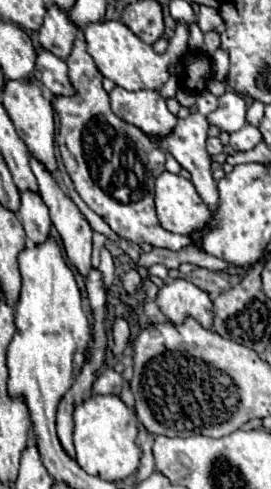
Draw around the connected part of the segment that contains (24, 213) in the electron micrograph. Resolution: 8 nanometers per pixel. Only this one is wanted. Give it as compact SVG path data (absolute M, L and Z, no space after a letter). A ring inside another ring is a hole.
M22 192L20 194L20 210L18 210L18 220L22 222L22 228L26 230L26 236L32 244L42 244L50 236L50 216L44 200L38 194L32 192Z

